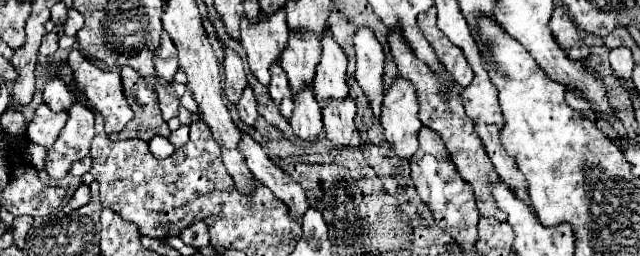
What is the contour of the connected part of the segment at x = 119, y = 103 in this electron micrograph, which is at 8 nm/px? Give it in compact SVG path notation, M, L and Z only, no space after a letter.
M71 49L67 65L73 71L73 79L75 79L75 91L73 97L77 101L85 101L89 103L97 113L103 115L105 119L105 131L107 133L117 133L121 131L131 119L133 119L133 111L127 105L125 97L123 97L123 89L121 89L121 77L119 71L101 71L97 69L93 63L89 63L77 49Z

